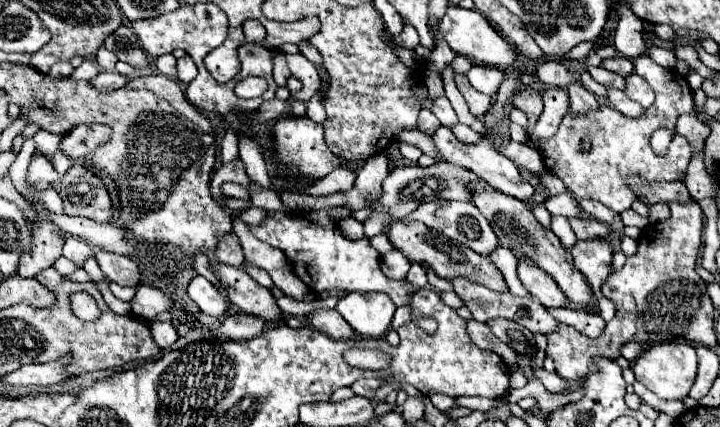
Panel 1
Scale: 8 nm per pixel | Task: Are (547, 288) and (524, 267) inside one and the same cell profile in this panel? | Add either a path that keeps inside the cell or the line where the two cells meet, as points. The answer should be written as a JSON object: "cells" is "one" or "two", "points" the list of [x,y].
{"cells":"one","points":[[537,274]]}

